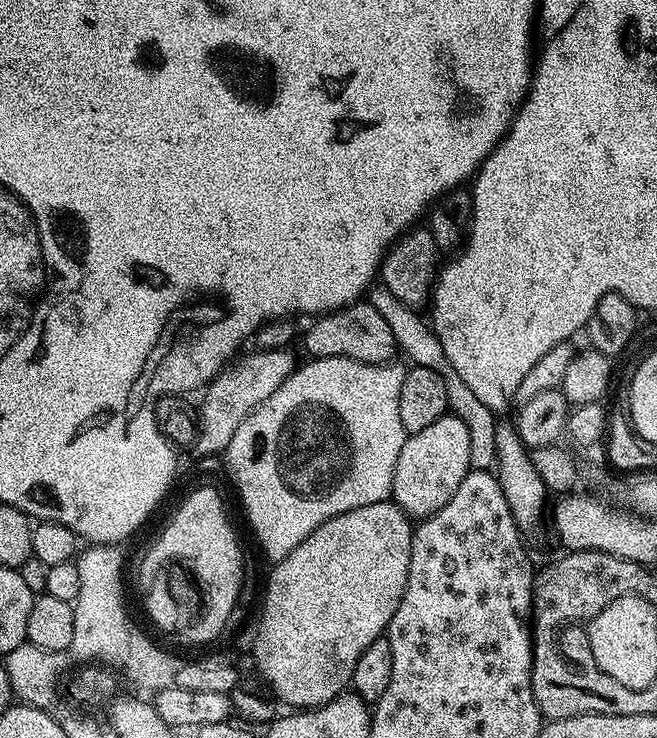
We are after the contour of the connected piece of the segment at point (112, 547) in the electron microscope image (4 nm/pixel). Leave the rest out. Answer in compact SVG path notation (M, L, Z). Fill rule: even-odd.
M93 544L85 549L75 561L78 574L82 577L82 590L74 602L78 615L74 622L74 642L70 656L84 660L80 662L119 661L125 653L130 633L128 612L124 609L124 584L120 581L124 556L115 544Z

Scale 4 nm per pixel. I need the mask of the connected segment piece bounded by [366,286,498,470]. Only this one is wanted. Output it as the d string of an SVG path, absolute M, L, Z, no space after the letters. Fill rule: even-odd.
M383 286L369 288L366 293L366 303L374 306L374 310L378 310L378 314L382 314L382 318L386 318L386 326L390 326L390 331L394 333L397 349L401 353L405 352L412 359L411 363L415 367L434 370L444 379L451 415L462 418L462 422L466 422L466 430L470 430L472 468L491 469L497 463L497 413L490 411L486 406L482 406L482 402L478 402L478 398L474 398L474 390L470 390L470 386L466 386L466 382L462 382L462 378L458 378L458 370L454 370L454 366L450 366L450 358L446 358L446 350L442 350L442 342L438 342L431 323L425 317L423 320L417 309L407 308L402 302L398 302L398 298L394 298L394 294L390 294L390 290L386 290Z

